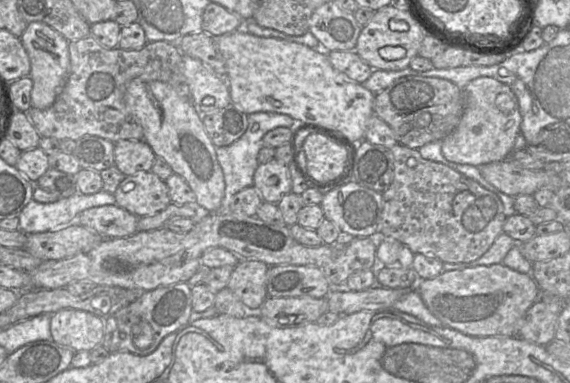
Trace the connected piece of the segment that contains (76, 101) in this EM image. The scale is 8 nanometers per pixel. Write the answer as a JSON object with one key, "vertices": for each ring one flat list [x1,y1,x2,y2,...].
{"vertices":[[92,35,69,42,70,72,55,102,46,109,31,108,28,118,41,137,77,141,85,135,98,136,112,142,143,140,143,128,124,102,128,83,134,79,156,80,169,84,182,97,190,97,184,76,182,52,177,43,148,42,140,50,106,48]]}

